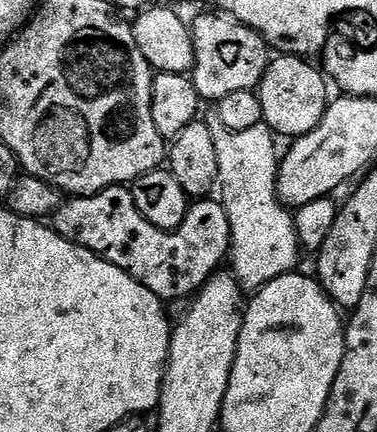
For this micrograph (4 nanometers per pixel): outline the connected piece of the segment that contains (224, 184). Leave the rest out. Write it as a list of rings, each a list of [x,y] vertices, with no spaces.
[[[214,116],[207,119],[210,136],[214,136],[214,148],[218,152],[218,200],[224,205],[226,216],[230,220],[232,248],[230,251],[230,273],[245,291],[261,290],[270,280],[283,274],[291,274],[297,269],[302,255],[300,237],[296,235],[296,219],[289,207],[282,205],[276,196],[276,177],[278,176],[277,139],[268,126],[249,128],[246,132],[230,132],[222,120]]]

